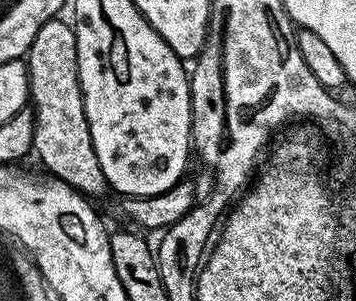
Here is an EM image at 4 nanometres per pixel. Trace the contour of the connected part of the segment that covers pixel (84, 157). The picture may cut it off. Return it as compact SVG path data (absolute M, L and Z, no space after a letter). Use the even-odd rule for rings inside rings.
M61 18L49 20L36 34L28 52L28 70L30 72L30 97L34 112L34 149L33 154L47 167L49 174L61 183L87 197L102 195L108 191L104 169L96 157L92 145L92 133L88 129L88 117L84 113L82 86L78 80L78 54L76 53L76 33L69 22L61 23Z

